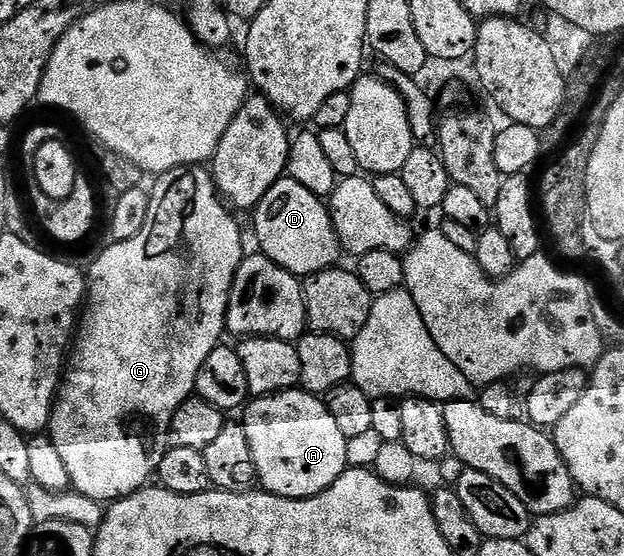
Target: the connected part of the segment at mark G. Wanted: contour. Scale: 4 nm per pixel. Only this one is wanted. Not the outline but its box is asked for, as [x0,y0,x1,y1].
[46,165,246,505]

